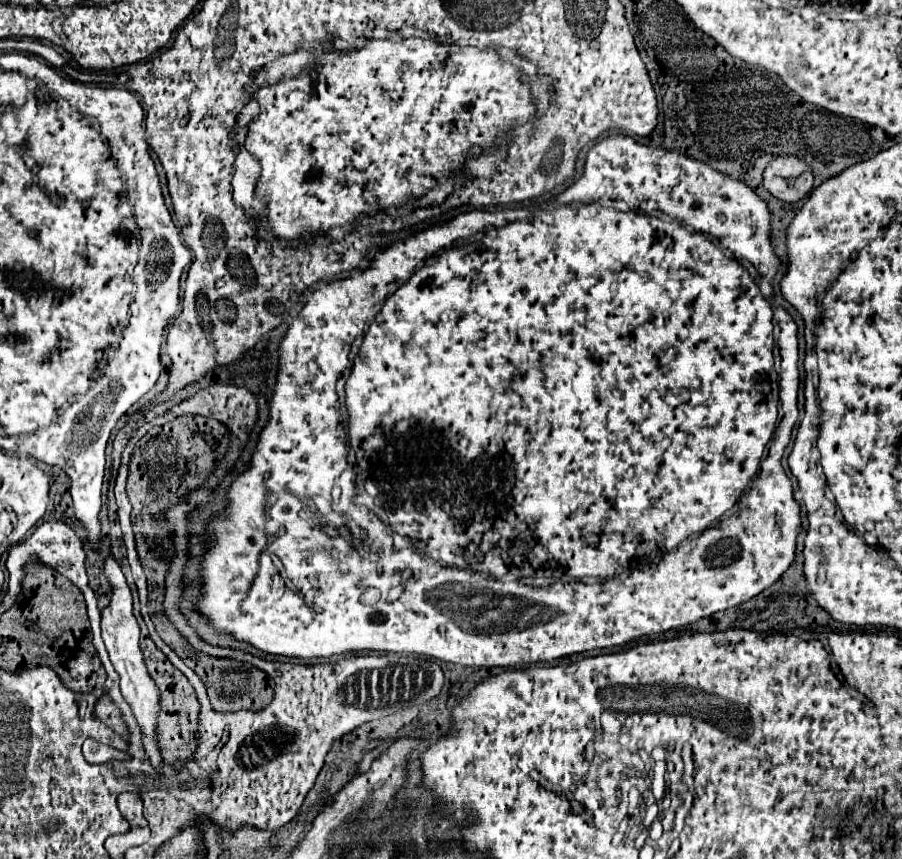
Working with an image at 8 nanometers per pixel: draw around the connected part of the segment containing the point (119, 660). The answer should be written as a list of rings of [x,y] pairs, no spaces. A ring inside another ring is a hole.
[[[107,555],[105,557],[105,575],[109,579],[109,585],[113,587],[113,595],[111,595],[111,603],[101,611],[101,631],[103,631],[103,641],[105,641],[105,647],[109,651],[109,659],[115,667],[115,671],[119,673],[121,677],[121,693],[125,697],[125,701],[131,705],[141,729],[143,729],[143,735],[145,735],[145,751],[151,759],[151,763],[155,767],[163,765],[163,757],[161,757],[161,751],[157,747],[157,741],[155,741],[155,723],[157,723],[157,711],[159,711],[159,705],[153,707],[153,703],[159,703],[159,689],[155,685],[155,681],[149,677],[147,669],[145,669],[145,663],[143,663],[143,653],[139,649],[139,627],[137,627],[137,621],[135,621],[135,615],[133,615],[133,599],[131,599],[131,591],[125,583],[125,577],[123,577],[123,571],[119,567],[119,563],[115,561],[113,555]]]

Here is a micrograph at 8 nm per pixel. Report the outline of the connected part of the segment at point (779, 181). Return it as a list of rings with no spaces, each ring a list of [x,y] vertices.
[[[779,155],[767,165],[763,185],[777,199],[797,203],[813,189],[813,169],[795,155]]]

